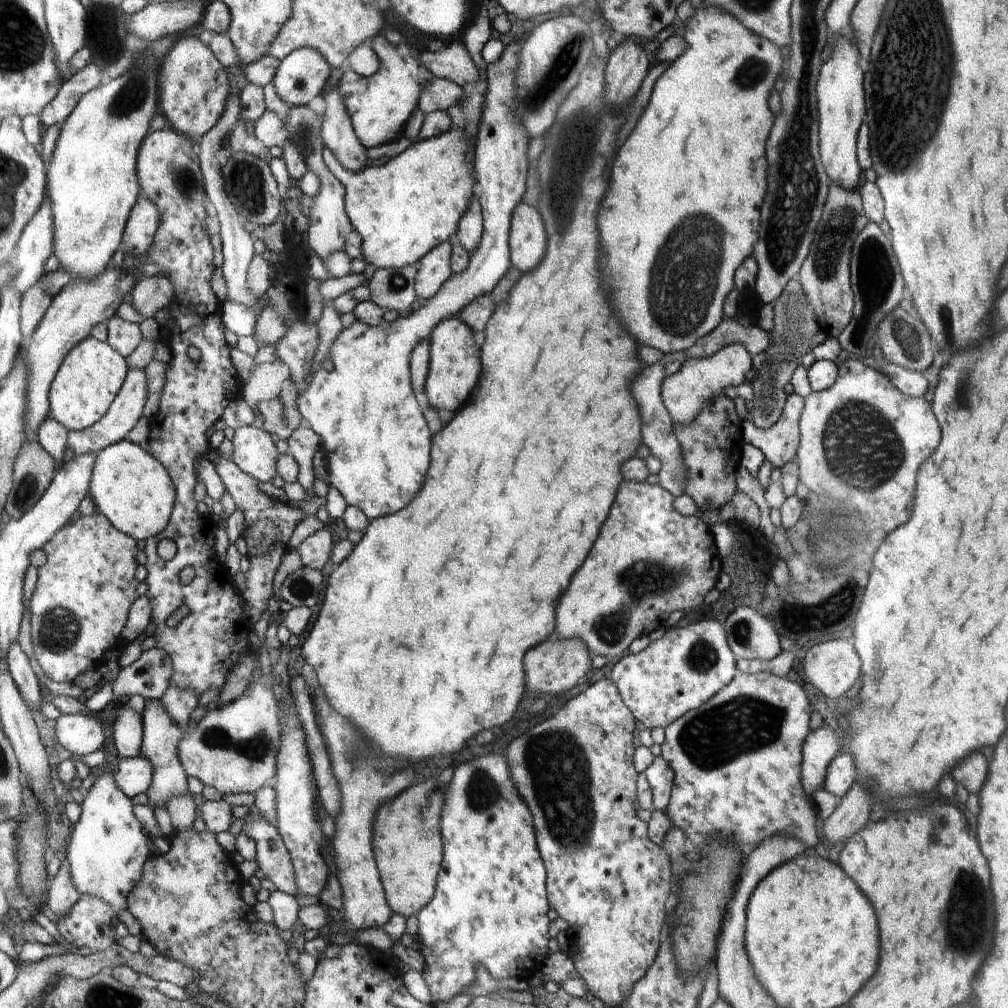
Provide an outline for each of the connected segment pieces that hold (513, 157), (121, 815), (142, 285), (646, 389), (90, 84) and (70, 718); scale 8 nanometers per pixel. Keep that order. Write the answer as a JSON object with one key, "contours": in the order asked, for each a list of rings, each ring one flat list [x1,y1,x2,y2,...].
{"contours":[[[522,35,514,43,506,45,500,58,485,68,487,87,474,138,474,168,478,186,476,198,482,209,484,232,478,248,469,254,466,268,458,274,453,274,426,305,410,313,408,317,404,314,392,322,382,319,378,326,367,325,357,320,348,326,330,348,334,368,331,371,318,371,306,388,300,387,298,408,303,425,309,426,320,436,326,452,329,452,331,457,328,483,341,495,341,506,355,506,362,510,369,520,402,510,422,488,428,464,432,460,432,436,428,432,422,409,411,387,410,361,414,348,422,341,429,340,433,328,441,320,458,316,475,298,491,294,498,281,513,265,509,257,511,216,514,207,523,200,529,179,529,166,532,164,526,155,531,138,513,109,517,93,516,75,521,64,521,44,526,38,528,37]],[[106,763,92,769,94,782,81,797,81,815,68,835,66,859,70,865,73,885,82,895,96,895,104,899,118,918,120,910,126,909,129,896,141,878,144,864,149,856,148,835,141,822,134,816,133,801,117,785]],[[164,275,141,277,130,292,130,302,134,308,146,318,162,308,168,308,175,290,171,280]],[[660,363,646,368,637,376,631,385,631,393,637,402,642,417,642,438,652,455,660,460,661,468,658,484,665,488,674,497,685,494,685,484,687,483,687,468,683,461,683,452,673,431,673,422,664,406,661,397,663,380,666,378,666,366]],[[94,62,77,70,63,86,60,86,56,98,39,114,44,128,63,123,77,107,85,92,102,84,102,70]],[[101,713,61,715,55,721,56,738,73,756,92,754,105,744]]]}

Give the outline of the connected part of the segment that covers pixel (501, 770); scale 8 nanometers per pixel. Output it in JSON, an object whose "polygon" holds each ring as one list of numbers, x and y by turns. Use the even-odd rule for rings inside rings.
{"polygon":[[488,753,478,756,478,758,474,758,474,760,461,763,455,768,452,780,446,784,445,796,446,800,442,799,441,821,439,822,441,826,444,860,441,862,434,887,434,894,431,896,430,902,425,904,424,908,421,908,417,914,417,934,420,939,419,951,424,957,426,966,428,966,428,970,422,974,430,989,431,997,433,998,432,1005,435,1002,442,1002,442,1000,448,1001,450,998,461,994,462,989,470,985,473,986,475,976,478,975,480,971,486,972,496,981,509,978,528,980,530,976,534,976,534,974,540,971,544,966,547,955,549,954,550,940,548,925,551,920,548,919,546,915,550,909,545,887,547,872,542,862,542,857,538,852,537,840,532,824,533,816,519,795,518,789,514,786,507,758,504,755]]}

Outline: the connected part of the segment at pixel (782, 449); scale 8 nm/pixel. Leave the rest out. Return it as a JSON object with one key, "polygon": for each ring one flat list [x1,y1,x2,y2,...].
{"polygon":[[796,393,787,396,782,414,768,430,756,433,752,425,745,424,745,439,764,454,774,467,781,468,795,457,799,445,799,420,804,408,804,399]]}

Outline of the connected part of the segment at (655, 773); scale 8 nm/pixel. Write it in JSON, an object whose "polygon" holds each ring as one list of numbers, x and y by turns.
{"polygon":[[660,755,642,774,647,778,653,794,652,810,664,811,668,806,674,786,672,769]]}

